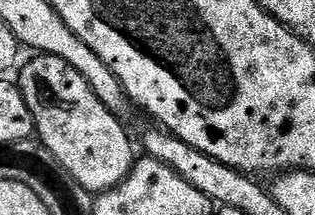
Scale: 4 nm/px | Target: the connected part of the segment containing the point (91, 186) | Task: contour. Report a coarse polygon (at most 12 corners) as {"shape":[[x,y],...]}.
{"shape":[[68,60],[16,81],[37,141],[91,195],[136,161],[123,119]]}

